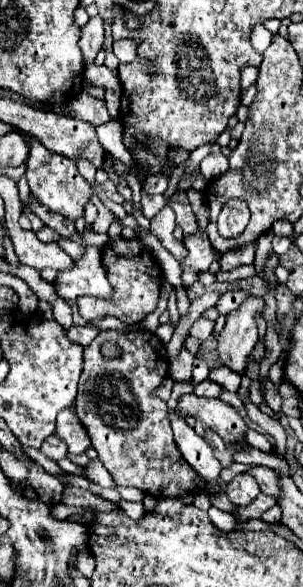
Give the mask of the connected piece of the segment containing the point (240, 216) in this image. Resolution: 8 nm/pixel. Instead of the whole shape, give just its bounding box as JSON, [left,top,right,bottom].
[218,199,250,237]

